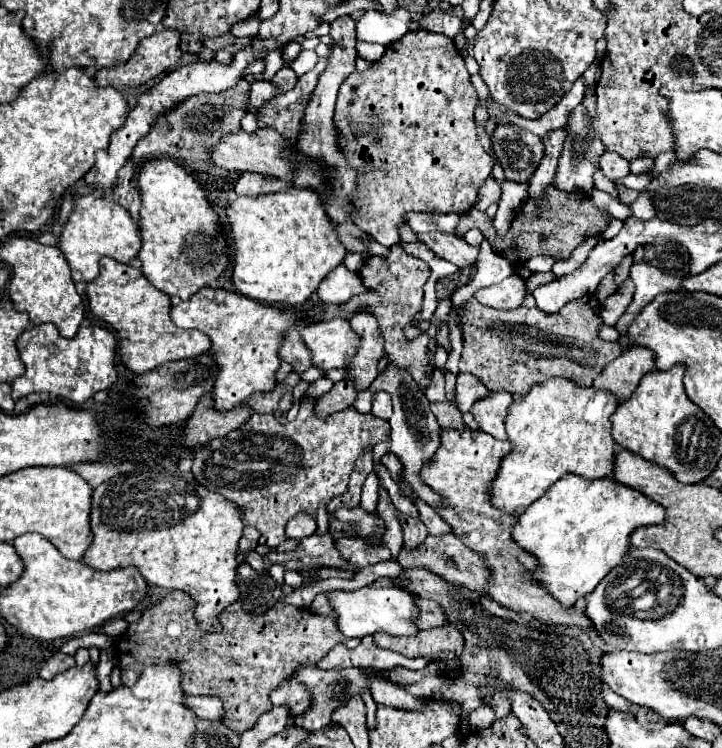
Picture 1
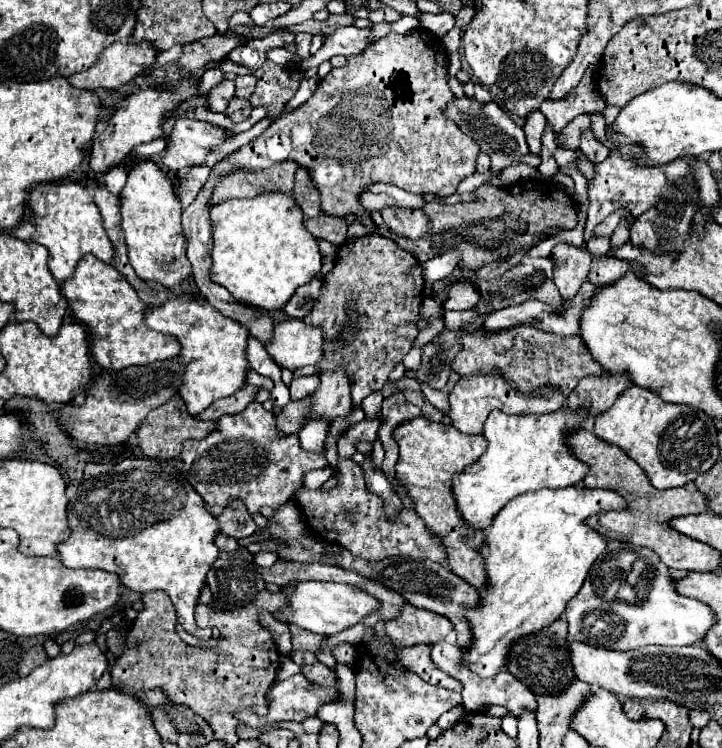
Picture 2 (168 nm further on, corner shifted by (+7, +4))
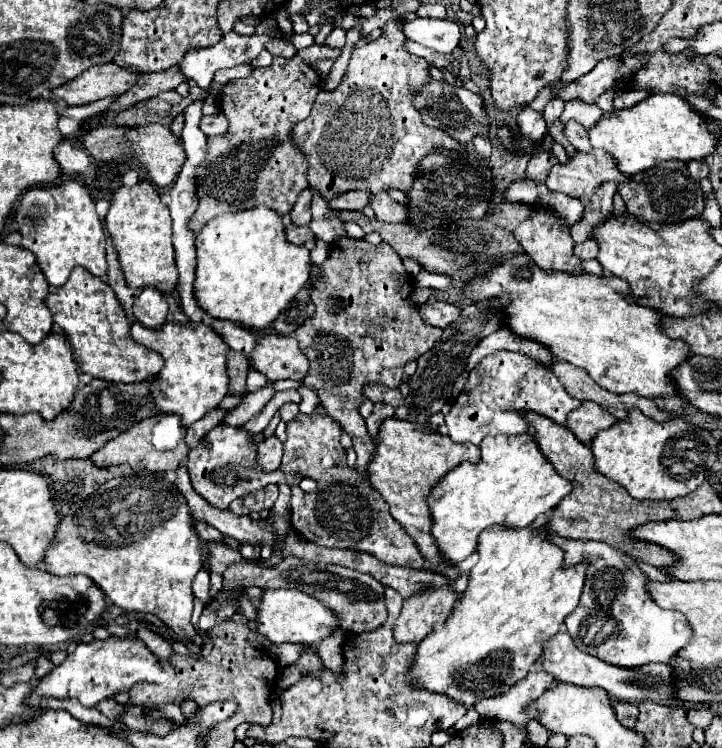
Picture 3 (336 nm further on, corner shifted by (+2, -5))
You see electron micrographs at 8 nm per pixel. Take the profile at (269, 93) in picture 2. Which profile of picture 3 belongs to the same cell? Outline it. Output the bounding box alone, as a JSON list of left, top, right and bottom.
[189,56,323,234]

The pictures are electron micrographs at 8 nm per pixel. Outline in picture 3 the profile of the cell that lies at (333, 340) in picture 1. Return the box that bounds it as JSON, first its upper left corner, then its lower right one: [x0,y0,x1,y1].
[249,334,309,382]

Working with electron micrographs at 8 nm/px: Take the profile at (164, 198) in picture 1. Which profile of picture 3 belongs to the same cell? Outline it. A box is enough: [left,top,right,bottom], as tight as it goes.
[105,182,179,292]

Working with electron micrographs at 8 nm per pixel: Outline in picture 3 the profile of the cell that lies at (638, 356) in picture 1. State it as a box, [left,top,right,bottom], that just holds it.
[565,404,617,444]

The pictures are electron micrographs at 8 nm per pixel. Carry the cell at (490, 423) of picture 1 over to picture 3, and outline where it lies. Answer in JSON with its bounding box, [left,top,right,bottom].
[445,352,581,444]

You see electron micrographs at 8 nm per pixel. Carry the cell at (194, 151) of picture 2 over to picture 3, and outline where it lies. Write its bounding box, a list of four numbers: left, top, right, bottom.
[81,124,185,188]

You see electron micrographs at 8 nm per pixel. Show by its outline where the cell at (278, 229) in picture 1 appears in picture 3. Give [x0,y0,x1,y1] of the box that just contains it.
[193,208,309,330]

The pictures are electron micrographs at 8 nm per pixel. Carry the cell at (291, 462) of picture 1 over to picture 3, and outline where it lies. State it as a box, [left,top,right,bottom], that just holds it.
[187,426,301,508]

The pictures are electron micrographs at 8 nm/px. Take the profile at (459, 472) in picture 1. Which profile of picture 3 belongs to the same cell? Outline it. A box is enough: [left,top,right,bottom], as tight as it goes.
[367,418,479,578]

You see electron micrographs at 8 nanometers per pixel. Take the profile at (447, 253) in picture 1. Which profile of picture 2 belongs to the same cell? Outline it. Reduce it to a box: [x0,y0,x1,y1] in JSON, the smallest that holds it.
[382,211,430,239]

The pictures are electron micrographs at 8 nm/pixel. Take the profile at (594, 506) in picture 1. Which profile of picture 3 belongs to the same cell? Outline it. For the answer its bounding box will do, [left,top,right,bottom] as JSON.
[409,528,585,708]

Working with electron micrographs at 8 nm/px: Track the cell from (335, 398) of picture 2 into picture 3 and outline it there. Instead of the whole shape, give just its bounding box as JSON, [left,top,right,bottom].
[279,406,425,568]

